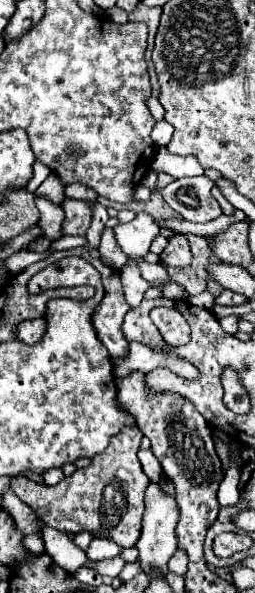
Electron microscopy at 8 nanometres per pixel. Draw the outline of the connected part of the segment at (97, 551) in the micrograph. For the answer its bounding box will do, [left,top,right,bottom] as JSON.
[85,539,121,561]

